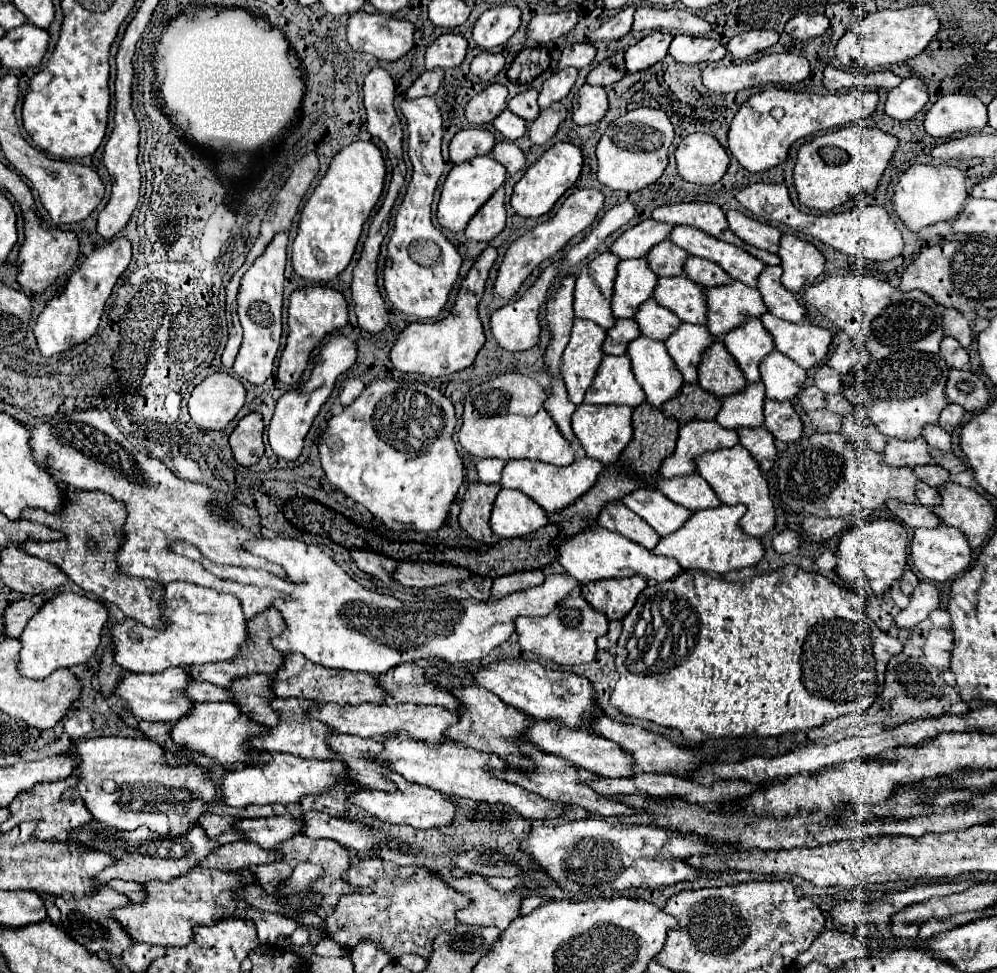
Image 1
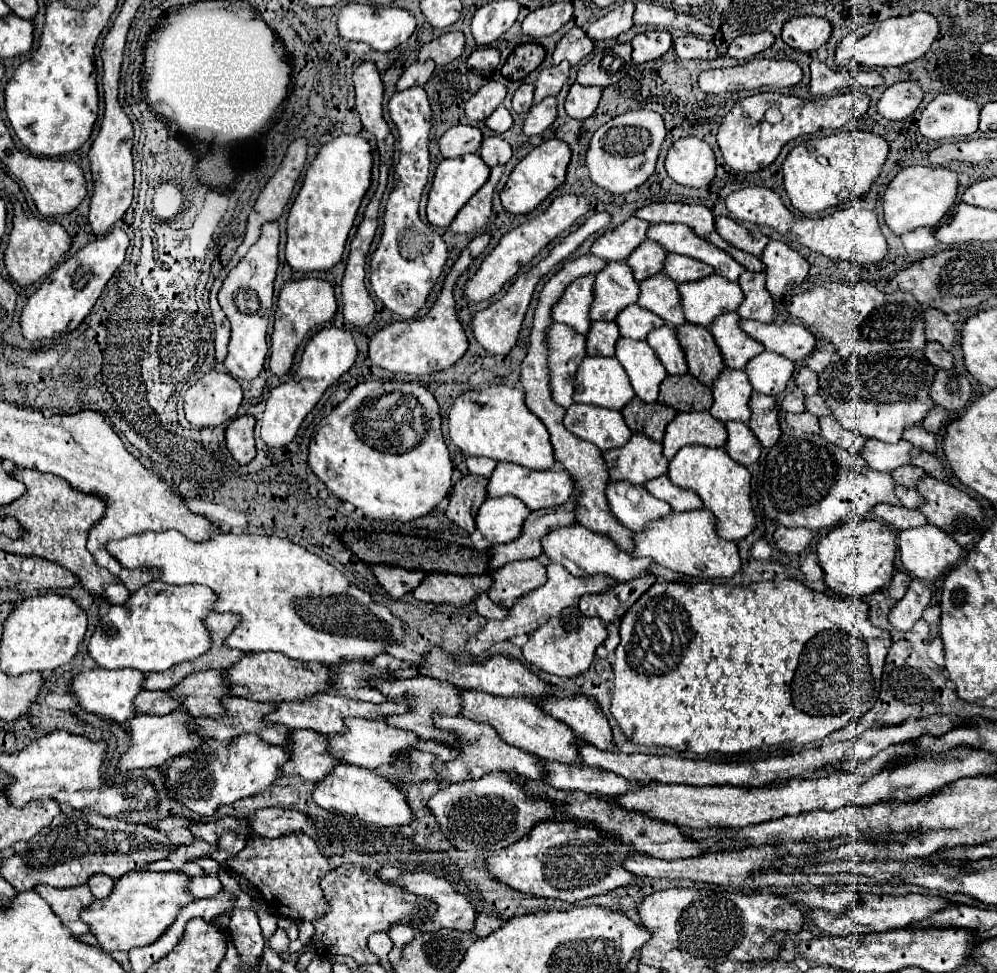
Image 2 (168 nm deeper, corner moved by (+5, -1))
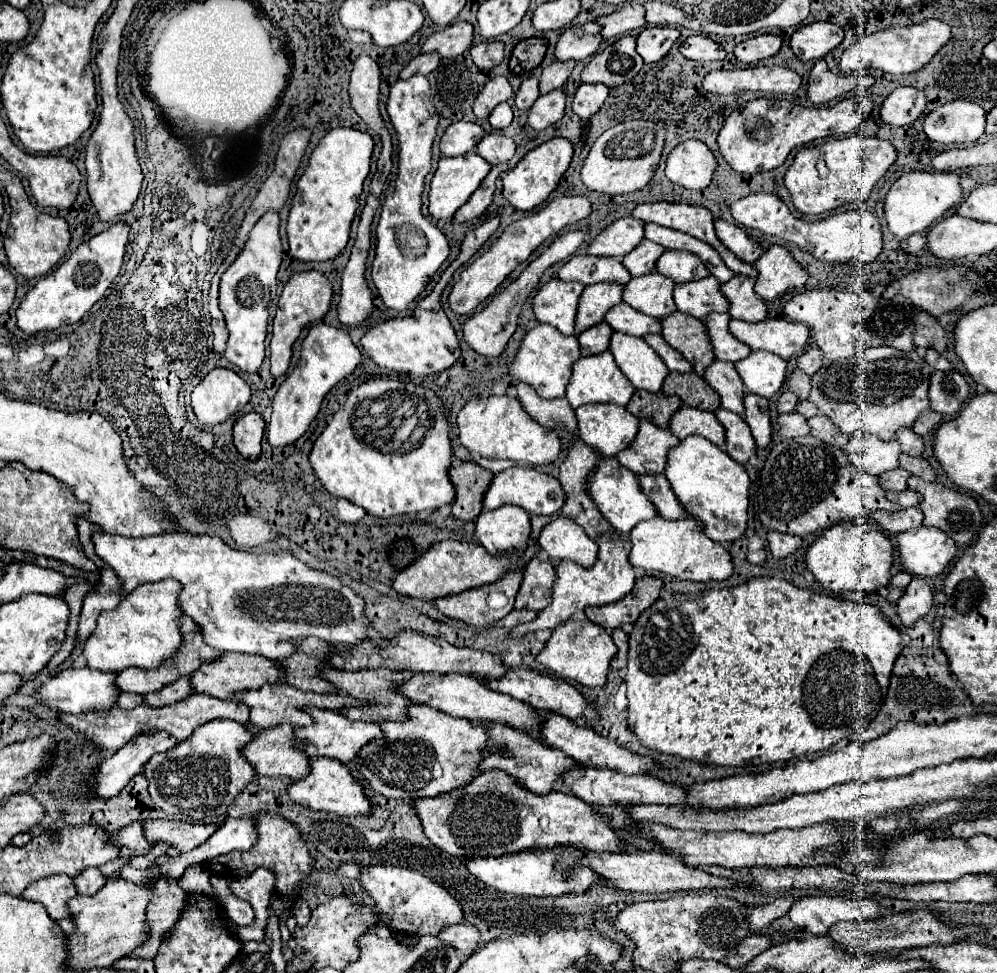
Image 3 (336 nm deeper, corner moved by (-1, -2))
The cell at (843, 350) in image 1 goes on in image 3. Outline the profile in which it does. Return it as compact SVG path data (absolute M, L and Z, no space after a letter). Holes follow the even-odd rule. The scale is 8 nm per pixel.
M812 346L812 348L808 348L800 358L798 358L798 368L800 370L804 370L808 376L814 376L818 370L820 370L820 366L822 366L822 354L820 354L820 348L816 348L816 346Z

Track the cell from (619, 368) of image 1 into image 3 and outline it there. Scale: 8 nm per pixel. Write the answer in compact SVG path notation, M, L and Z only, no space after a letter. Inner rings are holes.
M610 352L580 358L576 362L576 366L572 368L572 378L566 386L566 398L574 410L578 406L590 404L590 402L604 402L604 404L610 402L610 404L626 406L628 400L632 398L632 394L634 394L634 388L632 388L630 380L624 376L624 372L620 372L620 368L616 368L616 362L612 360Z

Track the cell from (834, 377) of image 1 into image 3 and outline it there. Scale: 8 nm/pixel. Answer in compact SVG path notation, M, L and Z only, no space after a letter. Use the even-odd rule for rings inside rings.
M794 370L792 376L790 376L790 390L800 398L800 400L806 400L808 398L808 392L812 390L812 378L802 372L802 370Z

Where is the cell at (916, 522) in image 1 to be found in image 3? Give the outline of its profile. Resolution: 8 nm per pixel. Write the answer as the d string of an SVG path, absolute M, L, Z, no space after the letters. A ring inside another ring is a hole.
M904 508L904 510L898 510L898 512L884 512L884 510L876 510L872 512L872 518L888 532L894 532L894 534L900 534L900 532L906 532L910 528L916 528L916 526L922 526L922 512L920 508Z

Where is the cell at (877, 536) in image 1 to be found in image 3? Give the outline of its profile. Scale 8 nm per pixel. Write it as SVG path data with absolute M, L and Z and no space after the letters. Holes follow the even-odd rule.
M838 522L828 528L806 552L806 566L816 576L816 580L838 594L840 590L860 590L876 592L882 586L888 586L892 574L894 548L890 538L876 528L874 524L856 524L856 522Z

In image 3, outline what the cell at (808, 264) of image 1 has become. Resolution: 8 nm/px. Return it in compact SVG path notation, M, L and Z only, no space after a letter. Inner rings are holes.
M772 246L756 262L756 292L764 300L776 300L788 290L802 290L808 272L794 260L786 246Z

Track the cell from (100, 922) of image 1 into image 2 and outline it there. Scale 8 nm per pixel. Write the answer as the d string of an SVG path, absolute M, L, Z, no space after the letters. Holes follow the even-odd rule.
M36 885L34 889L42 899L48 901L52 911L60 917L62 925L72 931L72 935L82 935L90 931L78 919L82 907L88 907L88 903L94 901L86 885L76 885L76 887L66 887L66 889L56 889L50 885Z

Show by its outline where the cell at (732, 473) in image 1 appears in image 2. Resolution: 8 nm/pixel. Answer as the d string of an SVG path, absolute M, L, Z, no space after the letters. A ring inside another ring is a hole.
M704 445L682 447L668 467L674 485L694 491L704 507L716 517L716 533L728 541L740 541L754 529L754 513L750 505L750 473L744 465L732 461L726 449L710 449Z

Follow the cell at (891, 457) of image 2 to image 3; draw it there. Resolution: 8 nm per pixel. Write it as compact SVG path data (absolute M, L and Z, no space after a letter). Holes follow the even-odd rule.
M856 432L850 436L844 452L856 468L874 476L880 476L900 466L898 464L898 456L900 456L898 440L884 442L878 436L872 436L872 434L858 436Z

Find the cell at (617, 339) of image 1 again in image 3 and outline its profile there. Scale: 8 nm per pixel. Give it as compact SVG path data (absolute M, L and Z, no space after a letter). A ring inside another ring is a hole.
M600 322L600 324L584 330L578 336L578 342L580 342L580 348L582 348L582 356L586 356L586 350L588 350L588 354L606 352L608 350L608 340L610 340L612 332L614 330L606 322Z

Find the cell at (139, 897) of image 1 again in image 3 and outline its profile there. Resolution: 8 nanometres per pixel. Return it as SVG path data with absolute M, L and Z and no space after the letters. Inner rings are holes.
M86 868L84 872L80 872L80 876L74 878L74 882L76 882L76 888L80 894L92 896L106 884L106 876L98 868Z

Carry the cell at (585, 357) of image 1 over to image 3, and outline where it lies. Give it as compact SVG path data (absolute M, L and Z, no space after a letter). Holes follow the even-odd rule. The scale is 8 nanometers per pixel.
M538 324L524 336L522 346L514 358L514 364L510 366L510 376L530 384L542 398L548 400L564 398L568 378L572 376L572 366L576 364L578 358L580 358L580 344L576 336L564 336L550 324Z

